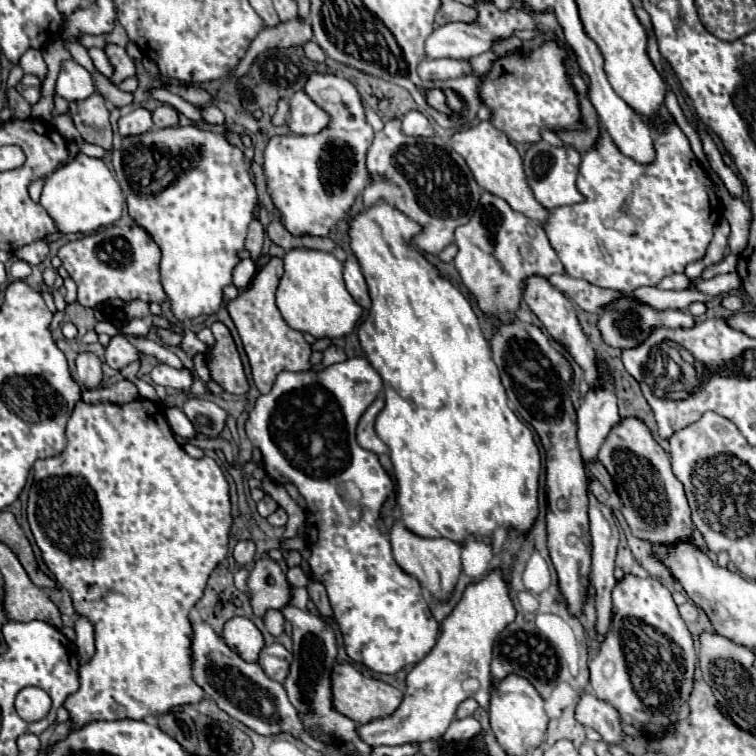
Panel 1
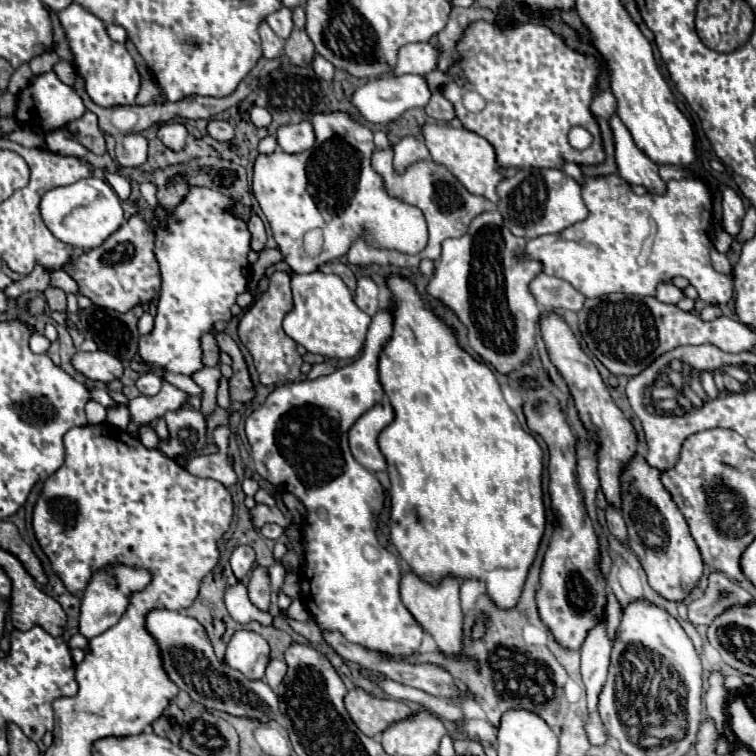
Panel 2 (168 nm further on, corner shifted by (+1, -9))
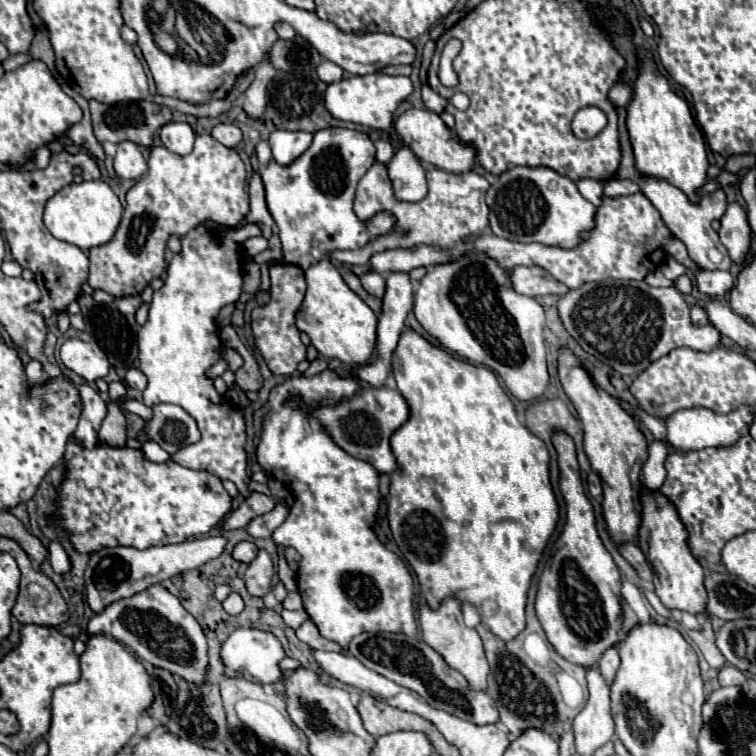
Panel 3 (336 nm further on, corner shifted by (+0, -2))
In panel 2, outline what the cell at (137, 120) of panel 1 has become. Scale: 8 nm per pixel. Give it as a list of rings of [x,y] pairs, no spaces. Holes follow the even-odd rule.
[[[140,133],[122,135],[116,141],[116,161],[122,167],[140,167],[148,157],[148,141]]]

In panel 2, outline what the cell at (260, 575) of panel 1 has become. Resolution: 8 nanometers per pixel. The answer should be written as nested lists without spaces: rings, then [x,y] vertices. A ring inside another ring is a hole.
[[[254,567],[252,575],[250,575],[250,583],[248,583],[248,595],[250,595],[250,601],[258,609],[268,611],[268,607],[270,607],[270,577],[268,577],[266,567]]]

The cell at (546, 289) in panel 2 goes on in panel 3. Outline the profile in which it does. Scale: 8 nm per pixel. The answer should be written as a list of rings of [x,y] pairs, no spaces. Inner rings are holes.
[[[515,266],[513,270],[509,270],[509,280],[513,282],[513,290],[517,294],[523,296],[539,296],[539,294],[557,294],[563,296],[569,288],[561,286],[561,282],[557,282],[555,278],[549,278],[549,274],[545,274],[545,270],[541,270],[539,266]]]

